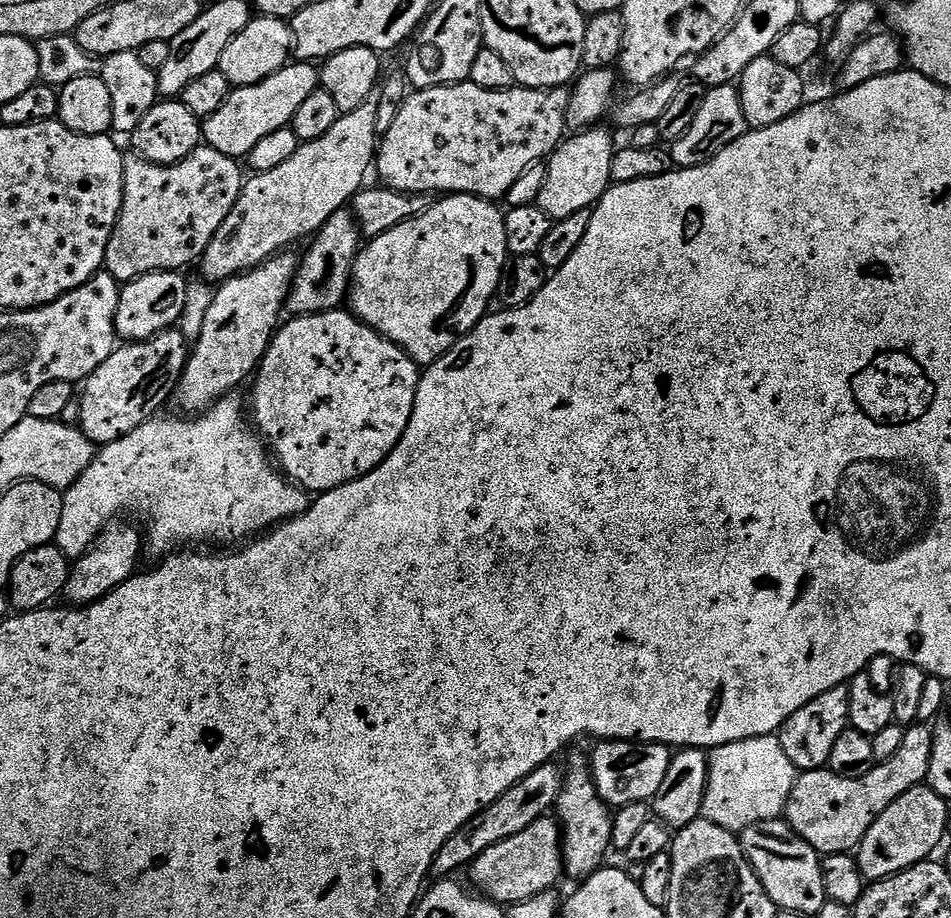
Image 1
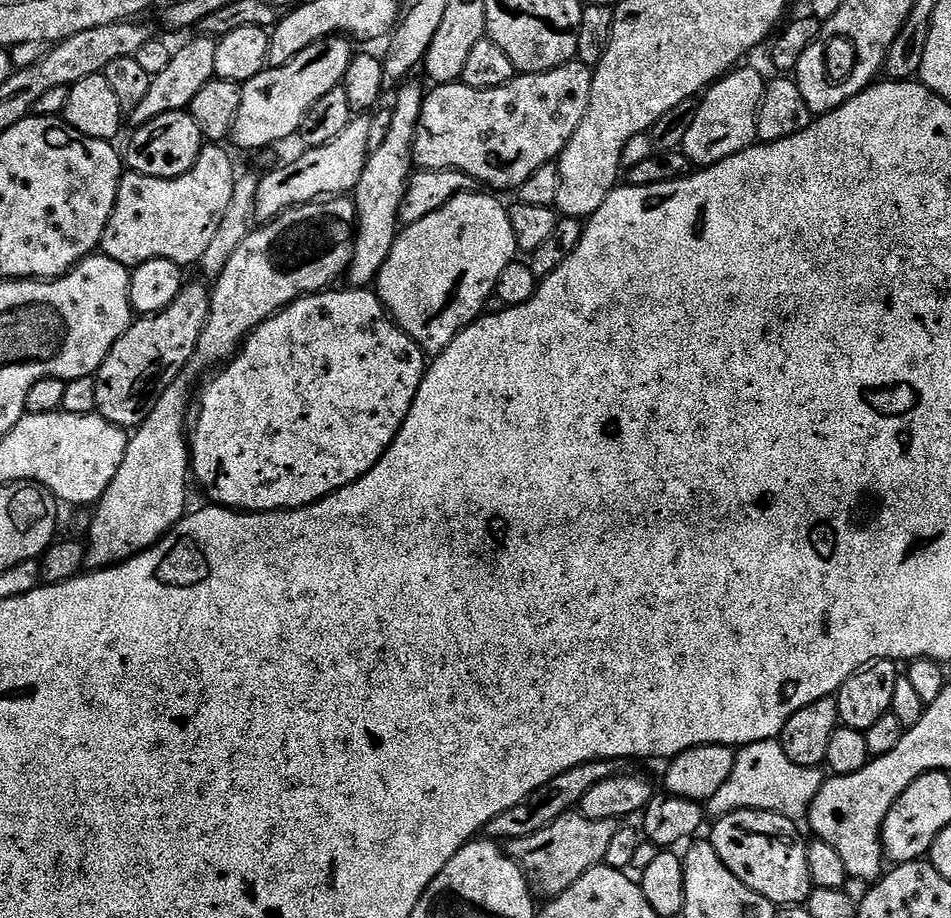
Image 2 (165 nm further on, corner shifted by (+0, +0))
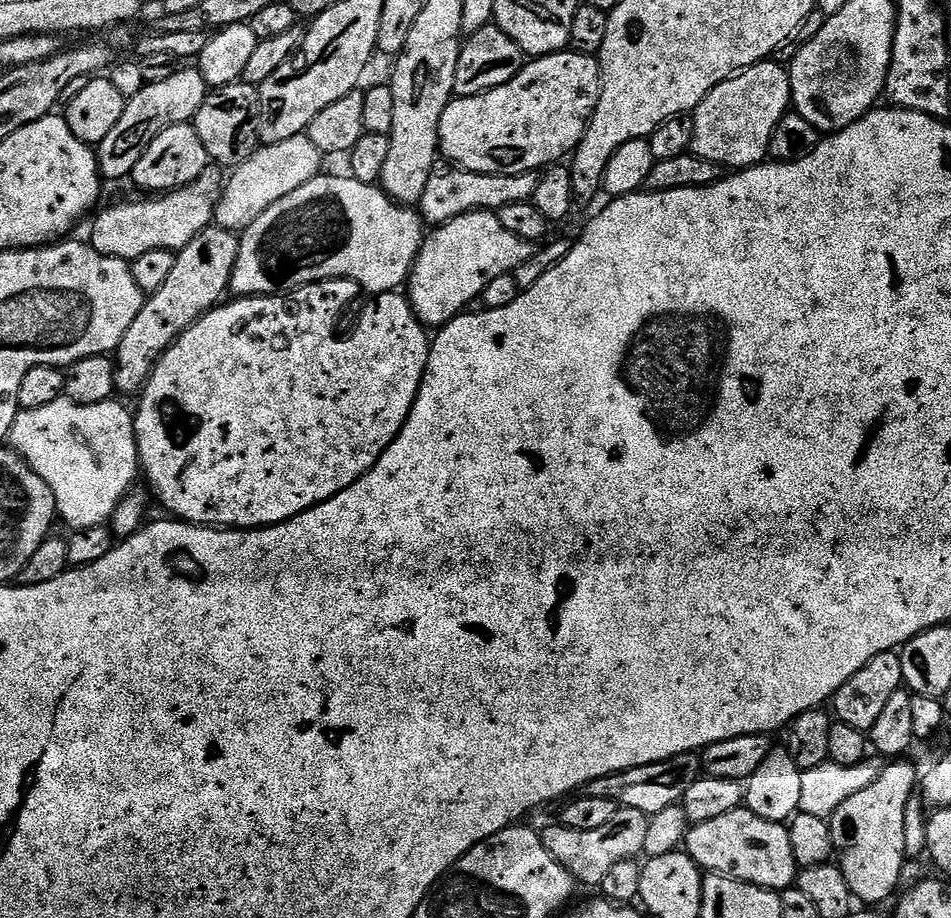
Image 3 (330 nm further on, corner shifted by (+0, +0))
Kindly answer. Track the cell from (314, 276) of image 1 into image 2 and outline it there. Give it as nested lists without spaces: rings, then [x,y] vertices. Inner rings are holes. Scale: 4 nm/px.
[[[410,83],[400,84],[395,93],[397,96],[392,104],[390,130],[386,130],[382,146],[369,151],[362,178],[358,178],[354,189],[356,234],[352,246],[352,260],[349,261],[346,271],[346,280],[349,280],[347,283],[353,288],[367,289],[375,281],[386,258],[390,256],[390,250],[401,227],[400,206],[414,171],[412,147],[416,137],[416,119],[420,116],[426,95],[425,89]]]

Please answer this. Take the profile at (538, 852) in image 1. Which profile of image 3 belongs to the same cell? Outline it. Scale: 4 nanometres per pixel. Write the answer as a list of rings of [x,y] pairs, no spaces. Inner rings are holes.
[[[617,808],[614,818],[606,826],[595,830],[570,830],[563,824],[553,823],[553,828],[543,829],[542,839],[546,850],[562,865],[573,881],[600,886],[606,874],[623,860],[636,860],[646,846],[648,817],[642,810]]]

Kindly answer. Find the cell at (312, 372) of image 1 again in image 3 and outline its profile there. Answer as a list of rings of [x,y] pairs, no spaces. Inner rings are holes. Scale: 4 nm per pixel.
[[[324,280],[321,284],[307,284],[305,288],[297,288],[295,292],[287,294],[229,299],[221,303],[214,314],[202,317],[200,323],[185,332],[181,339],[175,340],[164,351],[164,357],[156,363],[156,369],[142,389],[144,404],[134,408],[134,419],[136,445],[143,475],[148,475],[153,488],[151,491],[154,496],[156,491],[157,498],[164,503],[164,508],[168,511],[165,513],[183,520],[185,524],[237,530],[285,524],[290,518],[334,498],[339,492],[361,480],[378,462],[378,458],[382,458],[382,454],[394,442],[412,412],[428,365],[429,347],[429,329],[416,317],[407,295],[394,291],[381,292],[366,298],[355,280]],[[180,419],[192,424],[192,432],[186,433],[185,436]]]

